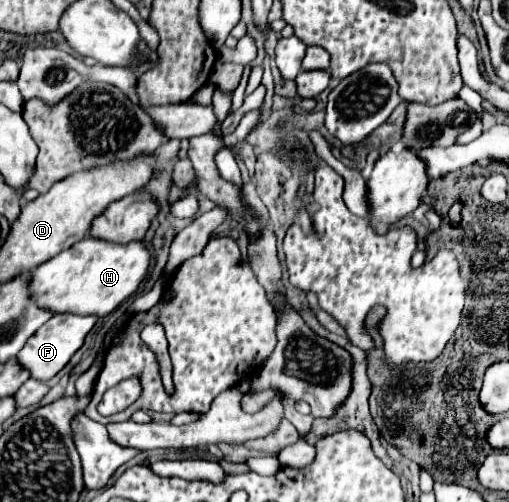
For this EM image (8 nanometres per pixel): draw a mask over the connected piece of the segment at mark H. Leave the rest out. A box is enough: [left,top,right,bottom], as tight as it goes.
[32,236,152,316]

